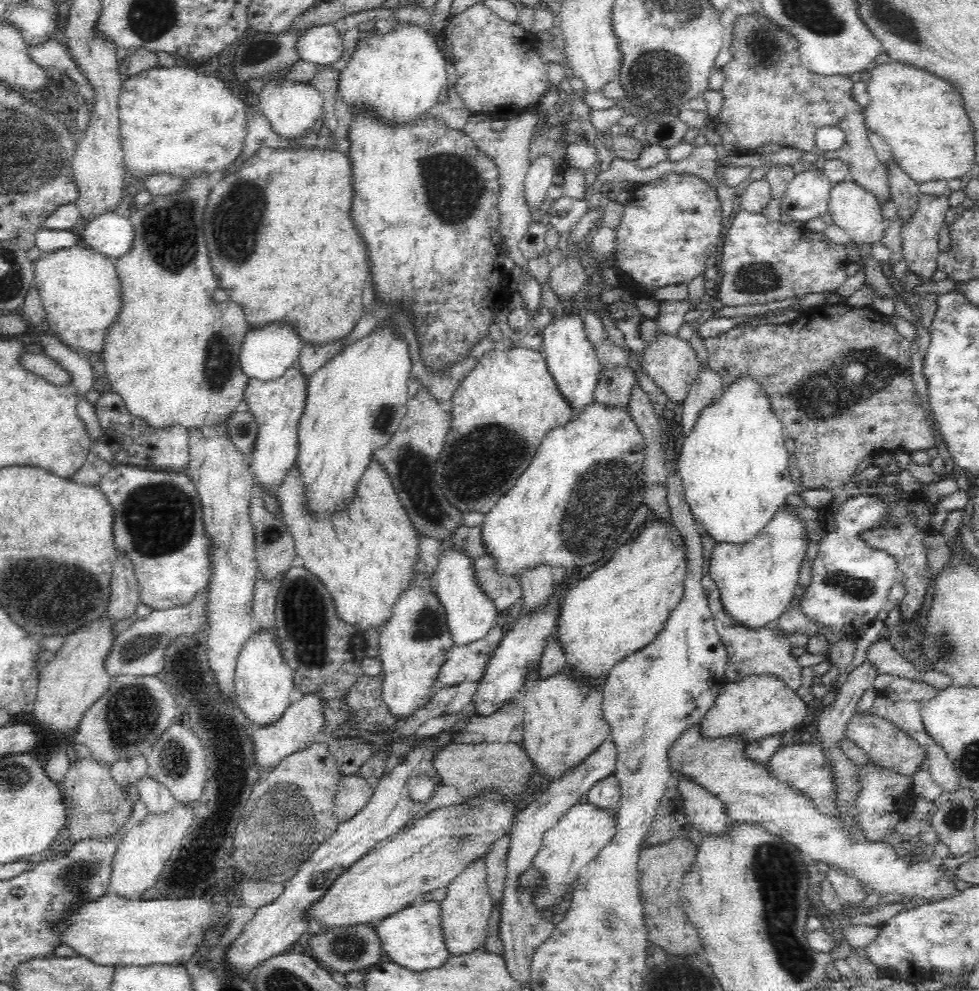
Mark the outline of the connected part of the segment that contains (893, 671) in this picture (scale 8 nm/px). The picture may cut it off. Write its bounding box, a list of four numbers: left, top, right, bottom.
[865,639,923,680]

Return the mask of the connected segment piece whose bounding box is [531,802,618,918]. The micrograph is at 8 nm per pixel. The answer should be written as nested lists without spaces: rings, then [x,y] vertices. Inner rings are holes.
[[[588,802],[576,803],[566,811],[554,828],[545,832],[540,850],[532,862],[534,869],[542,871],[544,875],[544,884],[536,890],[536,896],[531,897],[540,913],[551,918],[550,906],[561,901],[567,886],[578,879],[579,870],[594,860],[600,850],[613,841],[618,832],[617,818],[617,813],[612,809],[602,809]]]

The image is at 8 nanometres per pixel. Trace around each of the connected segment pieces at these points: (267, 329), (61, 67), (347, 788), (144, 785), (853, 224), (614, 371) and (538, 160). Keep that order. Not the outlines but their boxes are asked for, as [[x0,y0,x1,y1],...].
[[240,321,302,381],[27,38,93,105],[334,775,373,823],[134,774,175,813],[828,179,886,248],[593,364,634,407],[524,153,558,211]]

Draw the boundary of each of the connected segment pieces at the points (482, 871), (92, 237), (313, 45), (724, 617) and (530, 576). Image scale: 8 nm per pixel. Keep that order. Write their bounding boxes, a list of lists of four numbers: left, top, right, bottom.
[[441,859,493,955],[78,212,134,259],[295,24,344,66],[701,574,802,691],[517,563,555,613]]

